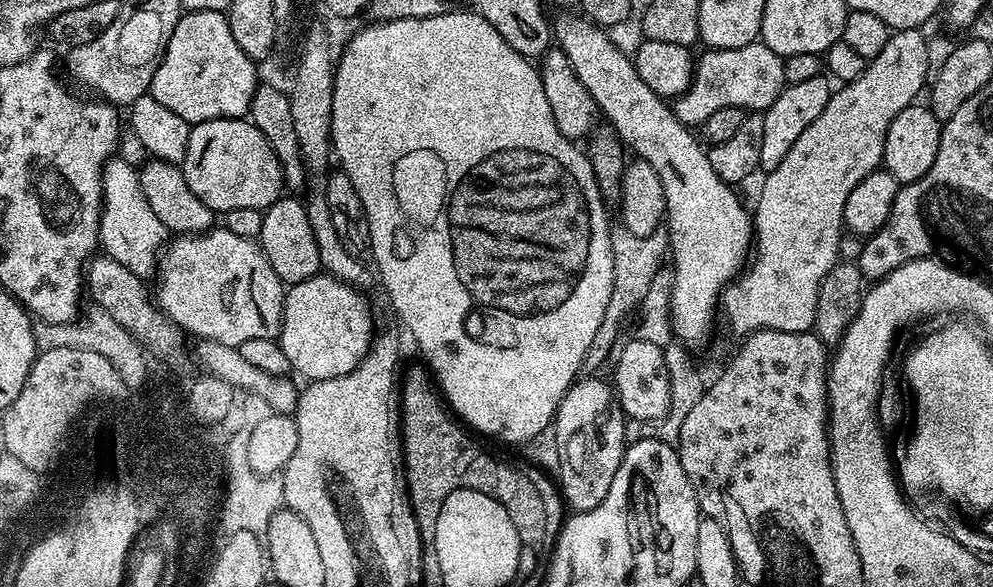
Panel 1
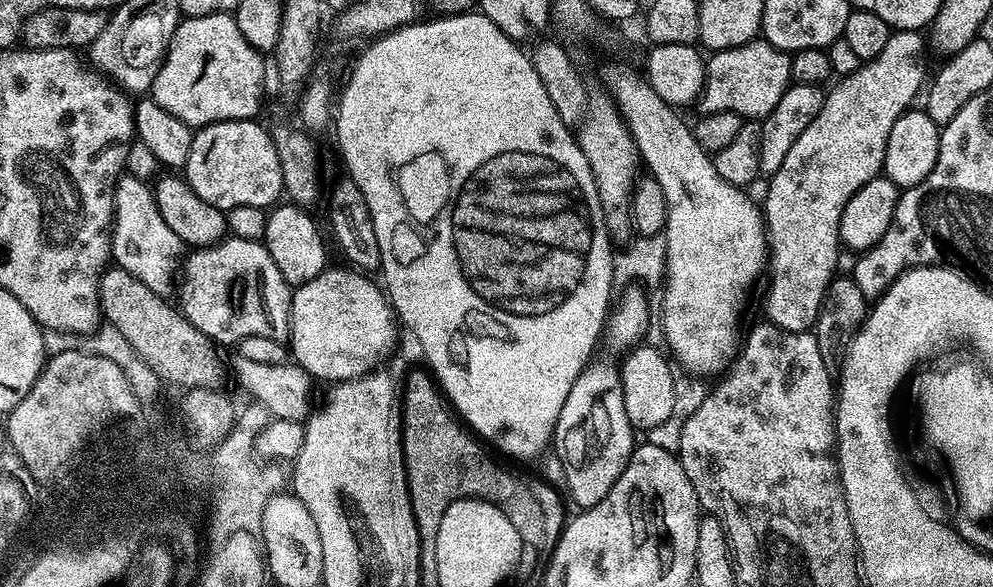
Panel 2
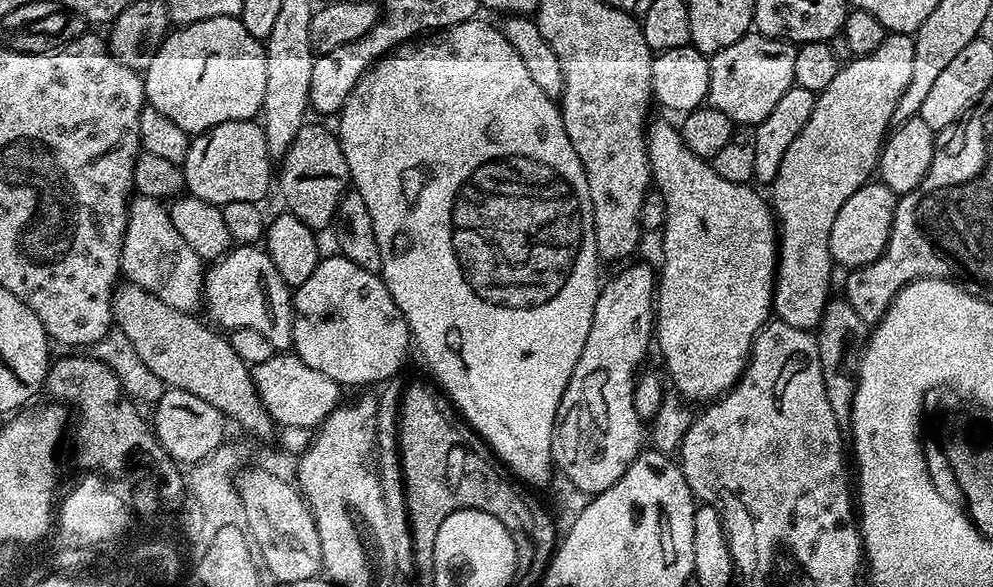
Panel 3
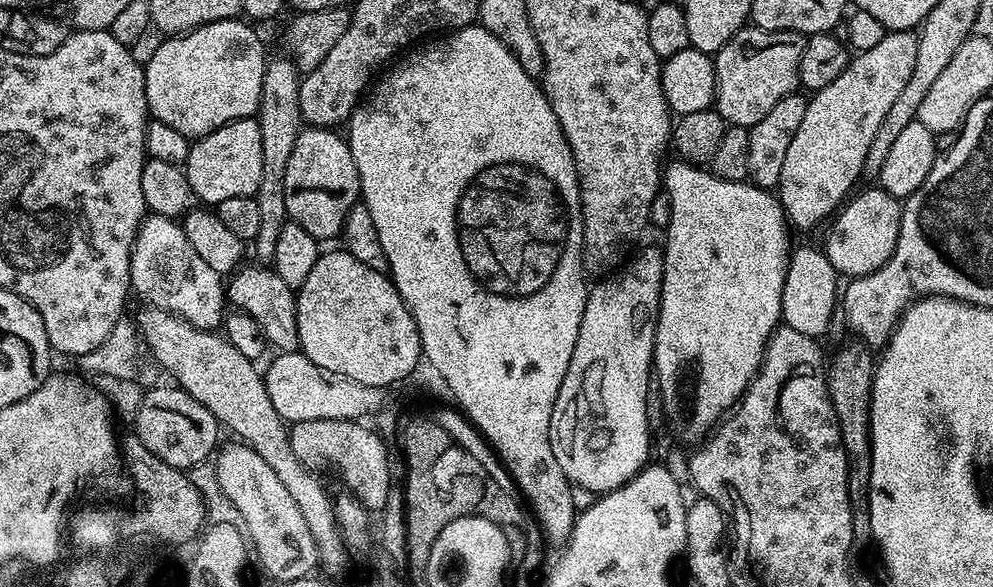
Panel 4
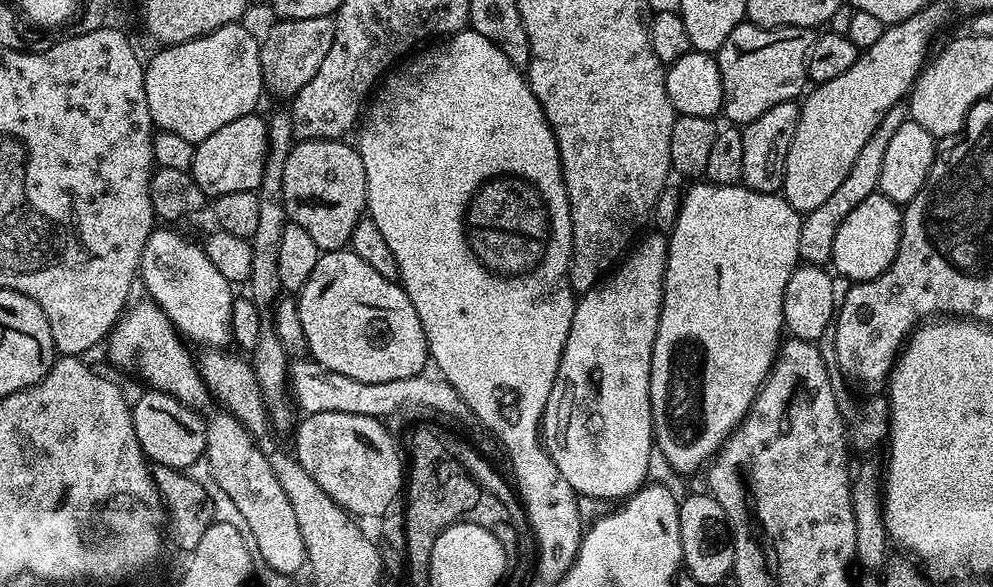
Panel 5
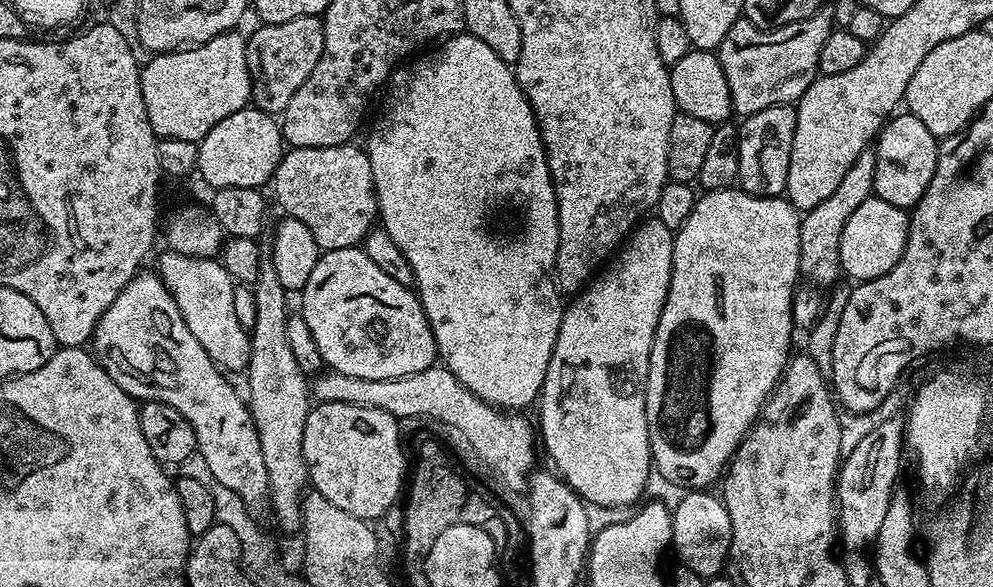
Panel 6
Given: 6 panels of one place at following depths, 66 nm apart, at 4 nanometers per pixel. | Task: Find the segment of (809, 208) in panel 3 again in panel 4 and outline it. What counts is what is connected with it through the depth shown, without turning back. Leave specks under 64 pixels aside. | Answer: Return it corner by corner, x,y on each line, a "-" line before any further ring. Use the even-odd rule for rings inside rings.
912,30
885,31
878,46
855,53
848,61
848,68
830,86
811,93
798,134
794,134
794,142
786,149
778,185
780,205
793,229
812,228
824,219
827,221
857,187
856,179
864,176
870,142
874,142
882,118
886,118
890,105
897,100
914,70
914,57
918,55
916,37
-
819,247
800,248
791,253
788,273
782,286
780,315
789,328
813,338
821,338
832,324
832,315
838,312
838,295
835,288
837,272

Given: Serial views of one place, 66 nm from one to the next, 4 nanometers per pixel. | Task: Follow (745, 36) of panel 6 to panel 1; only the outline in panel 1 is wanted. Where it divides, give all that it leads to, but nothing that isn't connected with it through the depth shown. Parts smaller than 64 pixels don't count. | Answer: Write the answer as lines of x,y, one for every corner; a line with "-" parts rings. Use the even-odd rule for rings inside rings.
762,42
738,46
734,50
713,48
695,61
692,85
675,97
674,111
680,123
701,126
715,111
723,107
738,107
752,114
763,113
786,87
785,57
770,50

